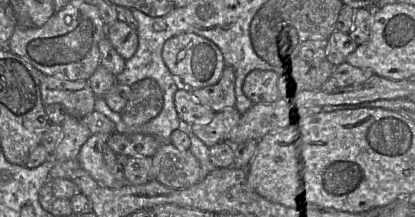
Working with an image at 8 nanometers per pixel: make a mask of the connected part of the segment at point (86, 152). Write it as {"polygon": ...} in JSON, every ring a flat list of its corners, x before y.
{"polygon":[[95,133,92,134,87,141,83,144,80,149,80,153,78,156,78,161,80,163,81,169,85,170,95,181,101,185,108,188,119,188,122,185,127,184,123,178,121,169,118,173,112,172,107,167,104,161,104,148,105,143,108,140,109,135,103,133]]}

